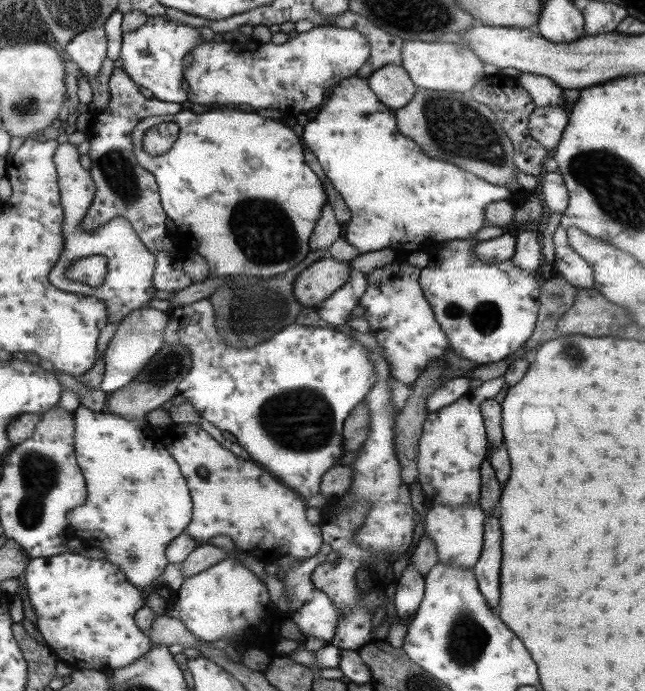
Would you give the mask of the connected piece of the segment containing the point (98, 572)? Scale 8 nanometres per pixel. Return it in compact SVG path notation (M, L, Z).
M62 552L56 556L33 558L24 573L30 603L36 611L36 628L55 655L73 672L82 670L114 671L125 668L146 656L153 648L149 636L137 626L138 612L145 606L142 590L131 583L117 564L107 560L90 560L78 552Z

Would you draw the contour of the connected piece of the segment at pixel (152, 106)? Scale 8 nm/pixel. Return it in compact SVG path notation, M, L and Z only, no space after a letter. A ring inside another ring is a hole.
M117 63L108 86L110 88L109 102L102 110L93 112L92 122L87 132L90 140L90 151L87 155L92 159L90 174L93 175L97 193L86 216L80 222L80 229L94 231L117 216L128 219L141 241L156 256L157 272L154 273L154 288L168 290L168 292L185 289L194 283L193 279L183 267L182 248L174 245L174 230L162 208L157 180L152 171L147 171L138 165L132 139L134 128L144 118L176 114L183 109L182 105L162 102L154 97L146 98L140 92L137 83Z

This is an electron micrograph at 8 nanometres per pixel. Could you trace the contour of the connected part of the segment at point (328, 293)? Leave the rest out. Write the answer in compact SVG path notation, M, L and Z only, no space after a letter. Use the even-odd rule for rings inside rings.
M334 258L319 259L300 271L293 286L296 301L316 308L341 289L350 278L350 264Z

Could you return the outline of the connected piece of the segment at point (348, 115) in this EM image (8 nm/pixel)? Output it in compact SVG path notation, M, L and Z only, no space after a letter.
M357 74L350 76L344 80L340 80L337 86L333 89L334 98L330 98L330 106L326 106L326 110L320 110L318 116L308 122L304 126L304 136L306 138L306 148L310 148L316 158L320 160L326 176L332 180L334 188L340 192L338 196L344 199L344 202L350 208L350 220L346 222L345 239L359 250L360 253L375 252L376 250L384 250L384 248L390 248L394 251L399 251L400 254L411 254L423 250L423 245L426 247L435 247L441 243L445 243L450 240L468 240L475 238L476 232L483 226L487 225L486 221L486 209L489 208L493 202L501 200L510 200L513 192L504 186L496 186L494 183L488 183L483 178L478 178L478 175L472 174L470 171L462 170L461 167L454 165L450 162L443 162L441 159L435 160L425 155L425 152L421 150L416 142L412 139L402 135L397 128L397 114L392 108L389 108L378 98L377 94L374 94L373 89L369 86L369 82L366 78L360 78Z

